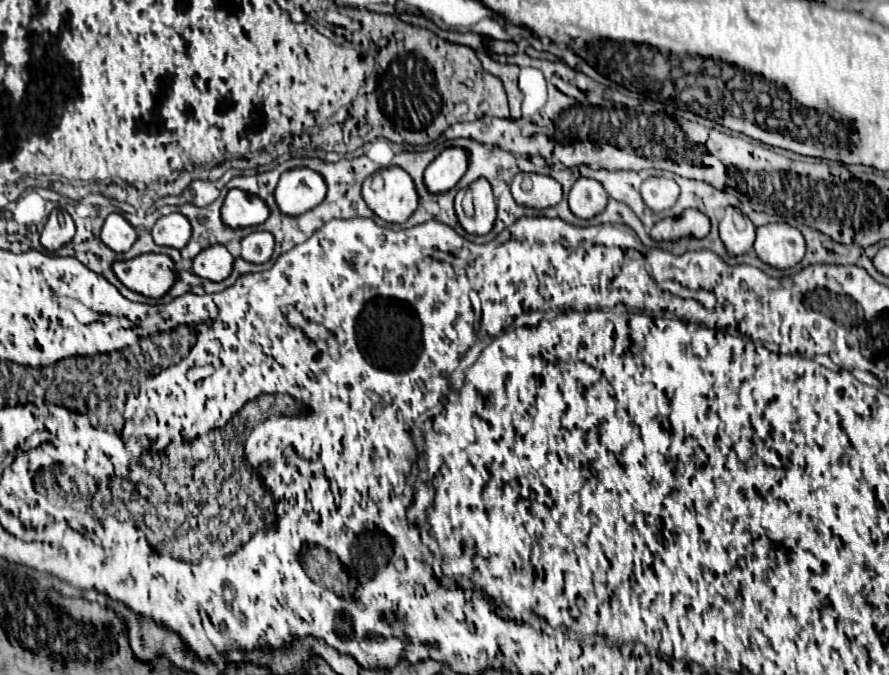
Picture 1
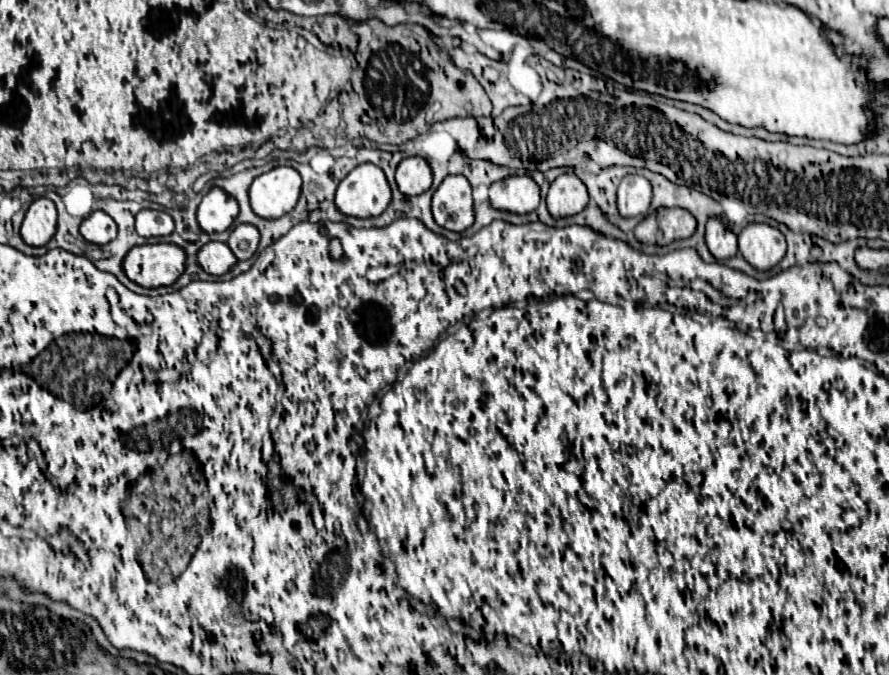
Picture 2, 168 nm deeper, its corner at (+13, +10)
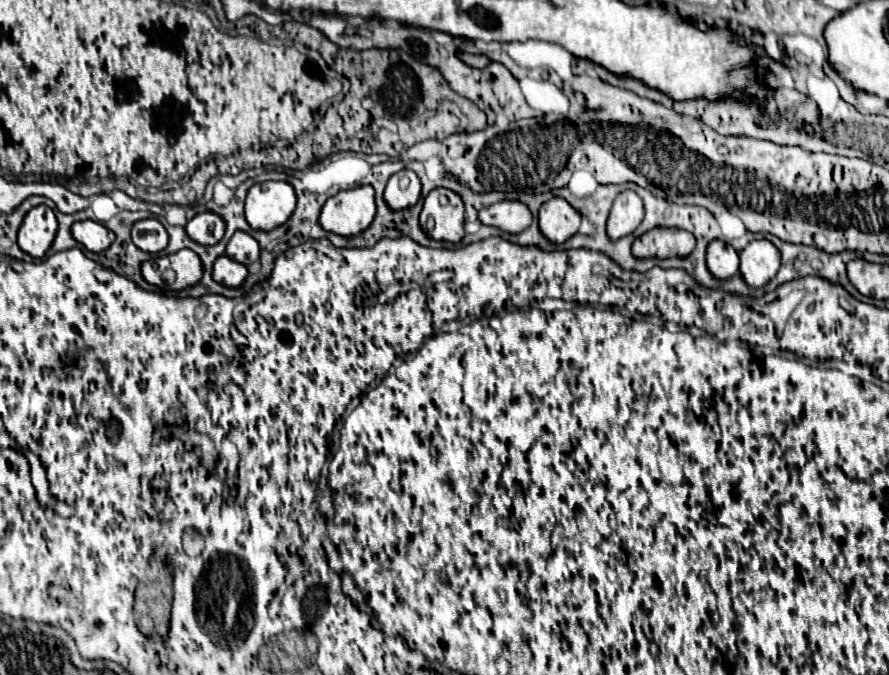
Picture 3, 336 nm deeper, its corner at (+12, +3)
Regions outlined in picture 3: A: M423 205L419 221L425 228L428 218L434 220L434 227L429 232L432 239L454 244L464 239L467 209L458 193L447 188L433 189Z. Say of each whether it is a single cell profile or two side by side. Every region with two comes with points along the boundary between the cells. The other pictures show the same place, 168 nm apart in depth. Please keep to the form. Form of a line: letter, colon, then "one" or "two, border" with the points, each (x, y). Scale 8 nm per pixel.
A: one

